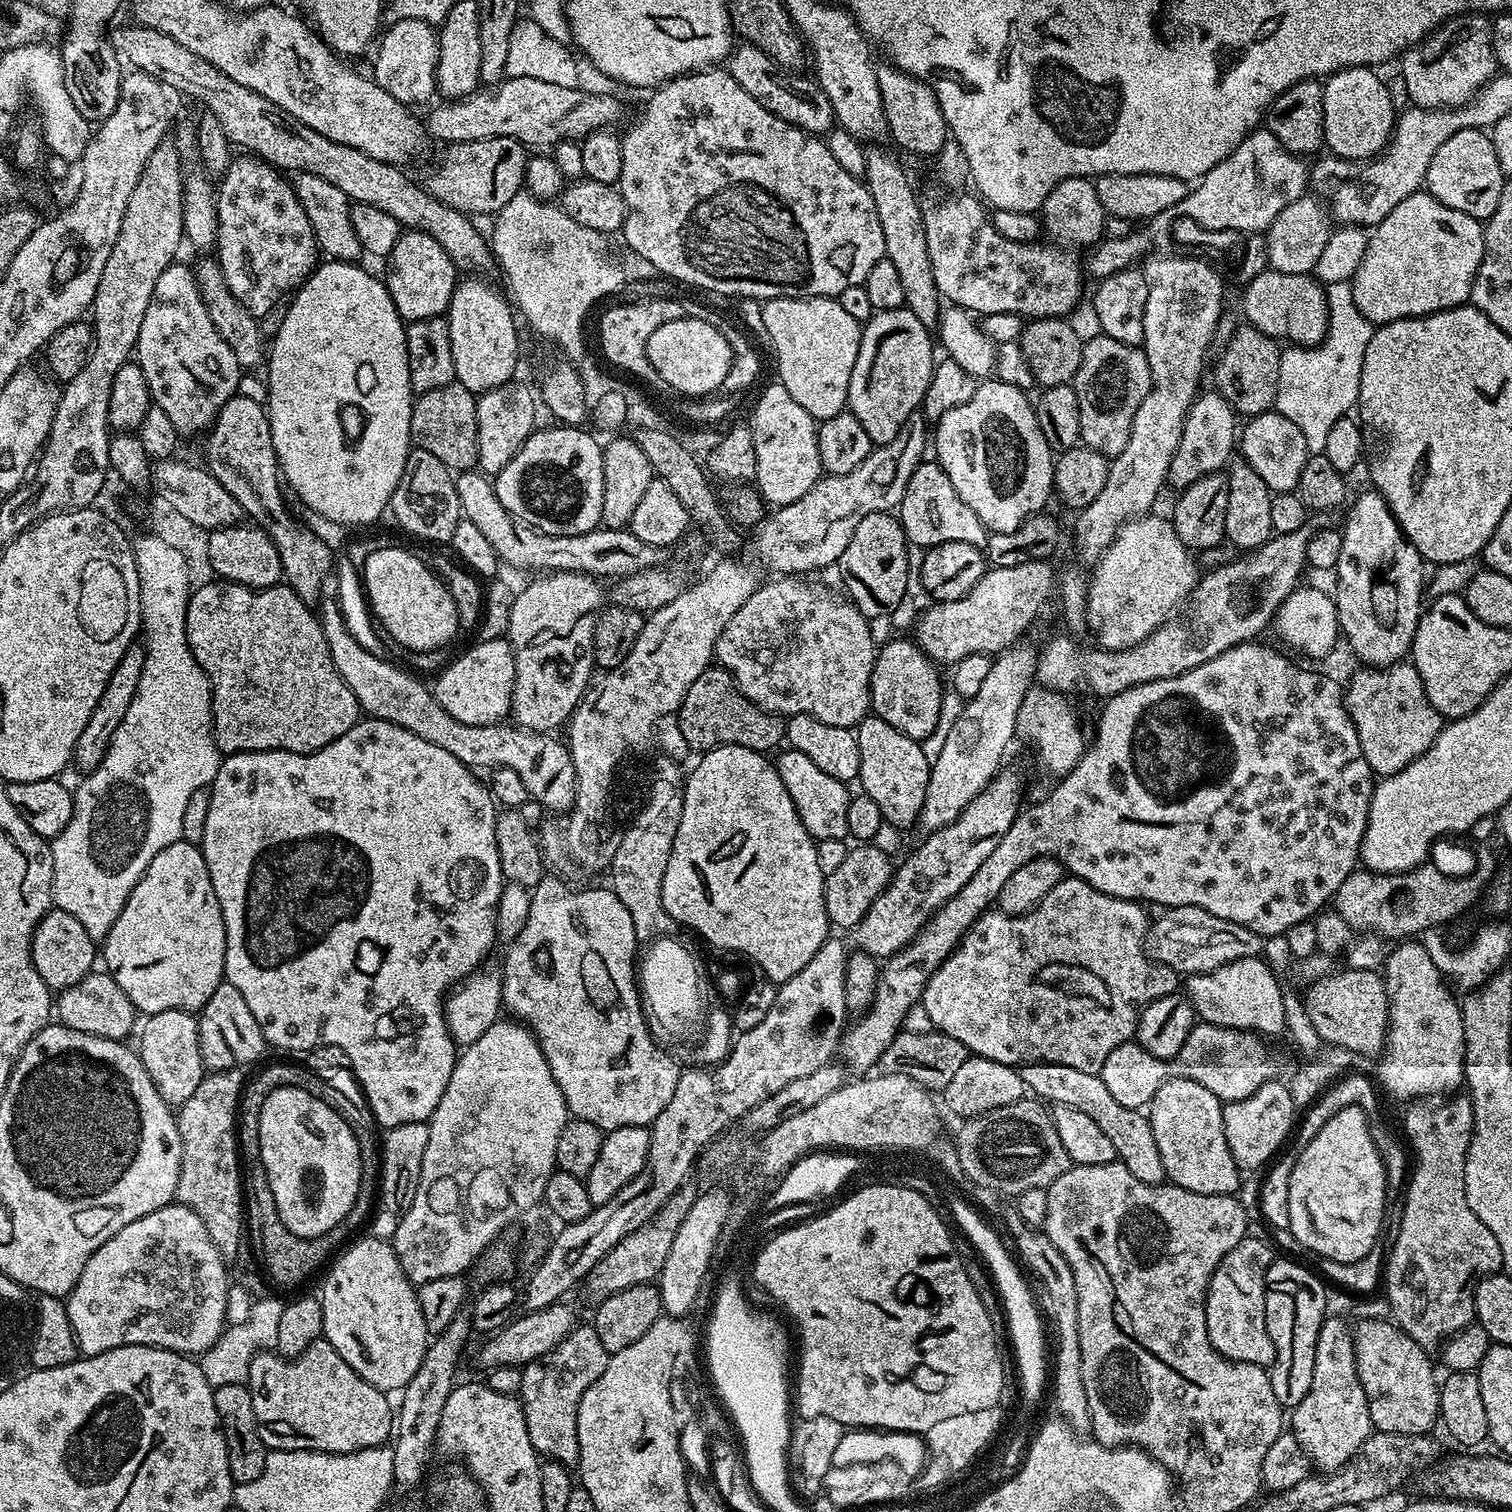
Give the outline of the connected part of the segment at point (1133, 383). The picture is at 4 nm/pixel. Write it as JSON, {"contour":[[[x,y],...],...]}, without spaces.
{"contour":[[[1103,334],[1094,338],[1084,345],[1074,387],[1078,394],[1083,447],[1098,450],[1098,454],[1109,458],[1122,454],[1138,406],[1142,406],[1146,394],[1152,389],[1152,375],[1143,347],[1114,342],[1114,338]]]}

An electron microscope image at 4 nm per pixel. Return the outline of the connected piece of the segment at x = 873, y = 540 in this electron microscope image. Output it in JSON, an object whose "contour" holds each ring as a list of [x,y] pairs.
{"contour":[[[879,512],[858,522],[858,530],[854,530],[854,538],[850,538],[838,562],[838,569],[840,568],[840,576],[844,579],[843,591],[861,614],[869,618],[891,617],[892,611],[906,593],[909,547],[904,527],[895,515]]]}

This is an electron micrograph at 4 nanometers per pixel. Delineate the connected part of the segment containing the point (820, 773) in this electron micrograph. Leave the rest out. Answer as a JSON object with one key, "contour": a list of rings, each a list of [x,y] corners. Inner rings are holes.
{"contour":[[[789,747],[787,751],[781,751],[781,756],[775,757],[774,763],[782,786],[786,786],[786,794],[790,794],[790,802],[794,802],[798,810],[798,818],[802,818],[802,826],[806,826],[812,839],[817,842],[826,838],[845,839],[848,836],[846,810],[850,799],[849,785],[843,780],[835,780],[826,774],[826,770],[818,770],[818,766],[814,766],[814,762],[810,762],[810,758],[798,749]]]}

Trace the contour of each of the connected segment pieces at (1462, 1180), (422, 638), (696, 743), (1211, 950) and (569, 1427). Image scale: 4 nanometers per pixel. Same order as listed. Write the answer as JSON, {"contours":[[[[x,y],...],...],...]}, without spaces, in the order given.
{"contours":[[[[1452,1094],[1447,1098],[1424,1098],[1407,1105],[1404,1112],[1404,1132],[1408,1135],[1407,1147],[1416,1155],[1416,1169],[1411,1169],[1403,1193],[1404,1213],[1400,1216],[1400,1229],[1396,1241],[1386,1252],[1383,1266],[1382,1288],[1388,1291],[1388,1304],[1392,1307],[1391,1319],[1418,1346],[1429,1350],[1439,1349],[1449,1336],[1461,1332],[1476,1319],[1474,1290],[1483,1276],[1495,1276],[1504,1267],[1498,1238],[1486,1230],[1486,1222],[1470,1210],[1466,1202],[1466,1154],[1474,1130],[1474,1106],[1466,1094]]],[[[373,547],[362,565],[363,588],[367,593],[372,616],[381,629],[384,627],[402,647],[412,652],[432,652],[450,643],[460,628],[456,599],[448,592],[443,579],[433,569],[432,572],[414,553],[404,548]]],[[[710,666],[694,678],[694,686],[686,690],[678,713],[682,738],[686,738],[693,753],[703,754],[719,744],[746,746],[746,750],[771,753],[771,748],[779,749],[786,740],[785,717],[767,712],[758,707],[750,698],[740,693],[740,688],[732,681],[724,668]]],[[[1178,906],[1161,911],[1161,916],[1151,921],[1146,937],[1146,951],[1159,964],[1170,966],[1181,974],[1213,972],[1238,958],[1260,956],[1265,941],[1254,930],[1214,918],[1198,906]]],[[[577,1326],[554,1350],[524,1365],[522,1386],[518,1393],[524,1408],[526,1430],[534,1450],[545,1461],[565,1466],[579,1465],[578,1406],[582,1394],[606,1370],[610,1353],[598,1342],[595,1327]]]]}

